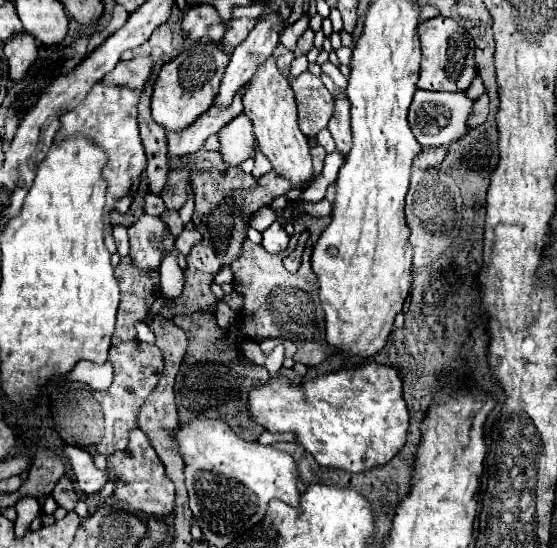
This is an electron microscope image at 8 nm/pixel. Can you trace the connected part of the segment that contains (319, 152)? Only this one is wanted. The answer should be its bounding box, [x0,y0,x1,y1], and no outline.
[312,145,326,175]

